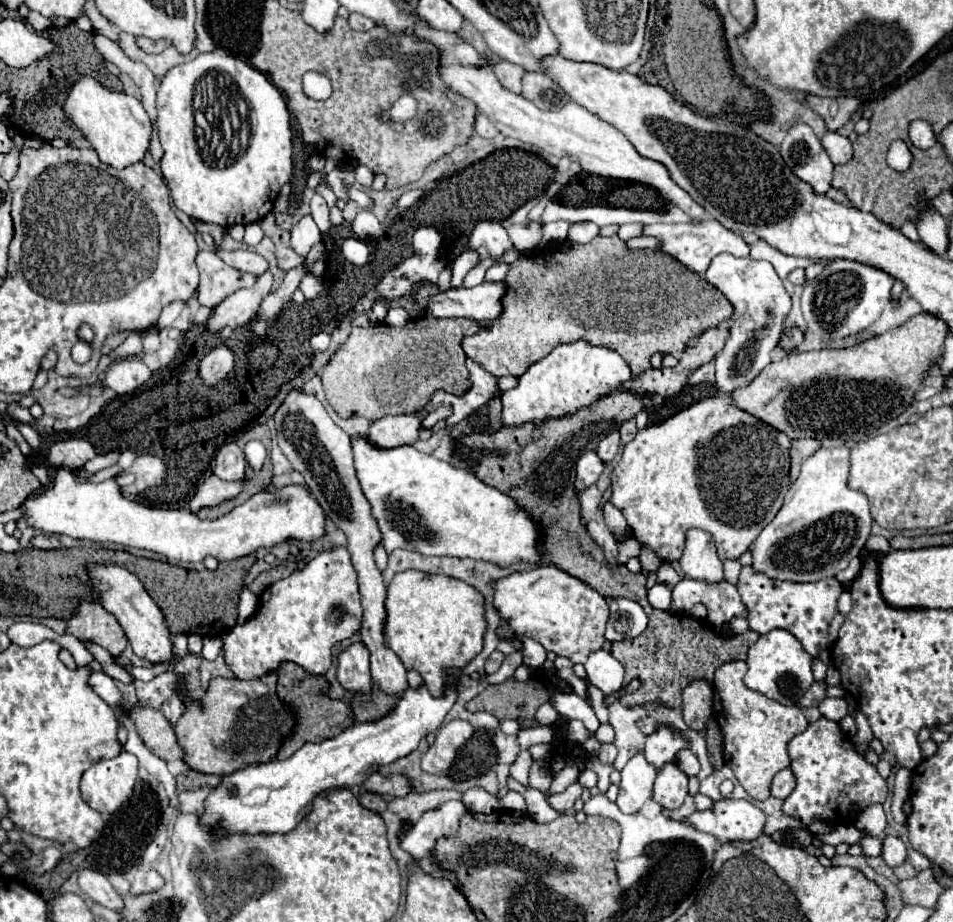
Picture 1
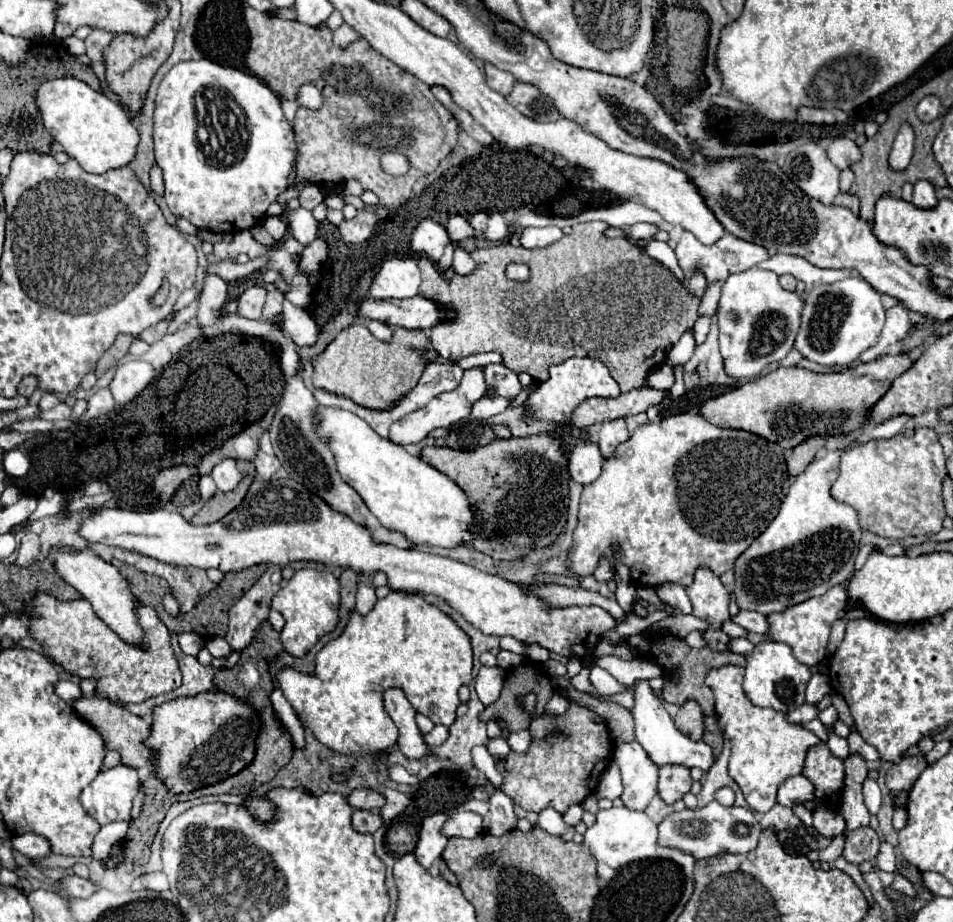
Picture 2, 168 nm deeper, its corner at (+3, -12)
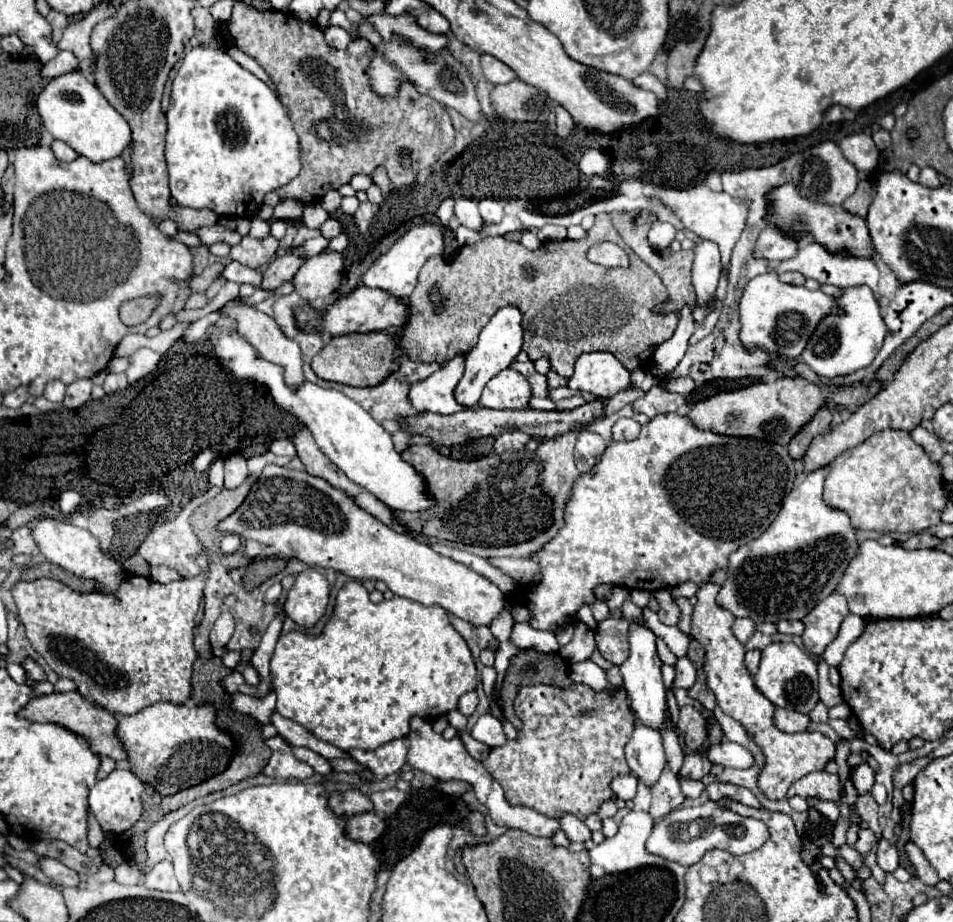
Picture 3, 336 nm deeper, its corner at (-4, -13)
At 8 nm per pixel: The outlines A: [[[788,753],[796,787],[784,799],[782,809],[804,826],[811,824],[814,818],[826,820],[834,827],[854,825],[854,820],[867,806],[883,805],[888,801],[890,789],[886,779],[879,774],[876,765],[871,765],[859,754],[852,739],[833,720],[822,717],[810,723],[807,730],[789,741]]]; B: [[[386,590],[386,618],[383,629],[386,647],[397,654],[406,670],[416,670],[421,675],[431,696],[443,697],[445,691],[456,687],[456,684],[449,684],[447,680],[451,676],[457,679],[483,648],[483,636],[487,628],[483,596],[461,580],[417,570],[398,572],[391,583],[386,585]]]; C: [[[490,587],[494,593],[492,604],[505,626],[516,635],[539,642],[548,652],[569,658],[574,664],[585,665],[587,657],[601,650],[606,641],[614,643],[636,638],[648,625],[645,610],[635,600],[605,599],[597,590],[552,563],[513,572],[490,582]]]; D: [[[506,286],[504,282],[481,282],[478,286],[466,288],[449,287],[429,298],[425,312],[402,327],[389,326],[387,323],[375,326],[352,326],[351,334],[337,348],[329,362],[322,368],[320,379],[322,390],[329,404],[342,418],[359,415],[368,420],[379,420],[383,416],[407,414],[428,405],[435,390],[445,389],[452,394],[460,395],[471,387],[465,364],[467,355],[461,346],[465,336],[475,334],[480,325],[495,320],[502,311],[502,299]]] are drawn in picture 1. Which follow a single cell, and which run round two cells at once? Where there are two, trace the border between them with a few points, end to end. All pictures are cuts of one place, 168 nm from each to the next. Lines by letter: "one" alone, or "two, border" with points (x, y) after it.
A: one
B: one
C: two, border (608, 599), (609, 612), (603, 632), (606, 640)
D: two, border (425, 312), (436, 317), (466, 317), (473, 319), (479, 325)

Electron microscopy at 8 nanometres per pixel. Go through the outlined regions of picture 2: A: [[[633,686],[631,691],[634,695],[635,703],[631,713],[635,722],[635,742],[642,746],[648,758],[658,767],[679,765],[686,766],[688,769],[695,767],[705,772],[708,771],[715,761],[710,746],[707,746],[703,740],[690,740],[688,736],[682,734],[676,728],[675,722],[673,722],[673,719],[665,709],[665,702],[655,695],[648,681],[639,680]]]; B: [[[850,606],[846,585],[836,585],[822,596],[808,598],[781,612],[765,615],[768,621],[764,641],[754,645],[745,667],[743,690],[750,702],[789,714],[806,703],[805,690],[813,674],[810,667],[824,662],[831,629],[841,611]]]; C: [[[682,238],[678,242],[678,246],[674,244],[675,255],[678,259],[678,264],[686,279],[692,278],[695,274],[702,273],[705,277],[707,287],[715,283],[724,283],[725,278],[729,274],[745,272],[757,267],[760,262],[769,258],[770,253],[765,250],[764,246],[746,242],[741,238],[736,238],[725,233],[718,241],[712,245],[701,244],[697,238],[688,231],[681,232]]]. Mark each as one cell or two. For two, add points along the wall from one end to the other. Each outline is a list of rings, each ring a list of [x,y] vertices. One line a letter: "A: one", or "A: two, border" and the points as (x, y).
A: one
B: two, border (766, 638), (785, 643), (791, 649), (791, 653), (809, 667)
C: one

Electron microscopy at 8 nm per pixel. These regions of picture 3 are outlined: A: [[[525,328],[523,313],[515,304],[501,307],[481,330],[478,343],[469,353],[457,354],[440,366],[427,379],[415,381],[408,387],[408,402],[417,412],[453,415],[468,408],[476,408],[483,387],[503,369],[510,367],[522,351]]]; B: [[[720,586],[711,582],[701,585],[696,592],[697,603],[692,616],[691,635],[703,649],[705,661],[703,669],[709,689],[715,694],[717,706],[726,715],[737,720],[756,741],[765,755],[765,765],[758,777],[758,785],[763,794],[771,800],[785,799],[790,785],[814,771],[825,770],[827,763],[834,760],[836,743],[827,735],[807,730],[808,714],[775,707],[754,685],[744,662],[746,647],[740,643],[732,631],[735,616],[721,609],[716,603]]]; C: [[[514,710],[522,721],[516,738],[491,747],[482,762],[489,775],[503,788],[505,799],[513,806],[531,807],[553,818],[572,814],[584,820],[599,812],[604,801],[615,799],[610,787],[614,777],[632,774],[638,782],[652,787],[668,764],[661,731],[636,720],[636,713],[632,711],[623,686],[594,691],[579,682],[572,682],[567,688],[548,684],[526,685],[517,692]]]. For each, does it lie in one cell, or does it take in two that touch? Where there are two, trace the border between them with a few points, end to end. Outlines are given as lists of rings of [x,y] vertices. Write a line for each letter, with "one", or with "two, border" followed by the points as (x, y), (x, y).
A: two, border (466, 354), (463, 373), (454, 389), (454, 397), (467, 408)
B: two, border (775, 707), (772, 722), (778, 728), (791, 733), (806, 730)
C: two, border (637, 721), (623, 751), (632, 773)

